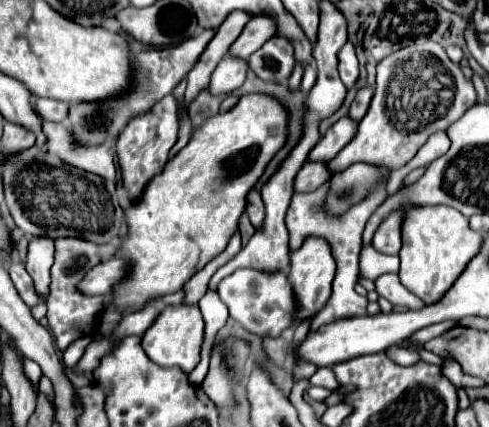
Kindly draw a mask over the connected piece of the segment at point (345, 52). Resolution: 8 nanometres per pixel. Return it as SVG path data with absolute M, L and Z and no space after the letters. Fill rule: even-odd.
M347 42L339 50L339 74L341 74L341 80L347 88L351 88L359 76L359 62L355 56L355 46L351 42Z

